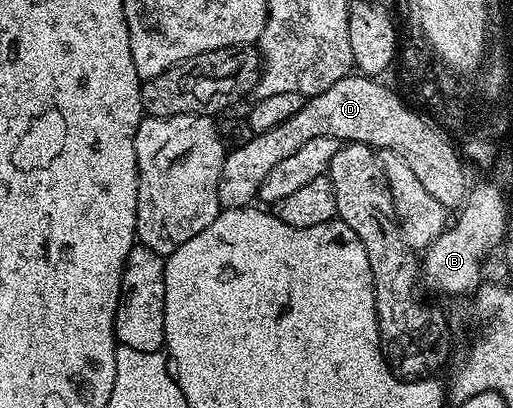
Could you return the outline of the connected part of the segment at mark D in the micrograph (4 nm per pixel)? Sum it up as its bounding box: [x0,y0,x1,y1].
[218,72,470,210]

